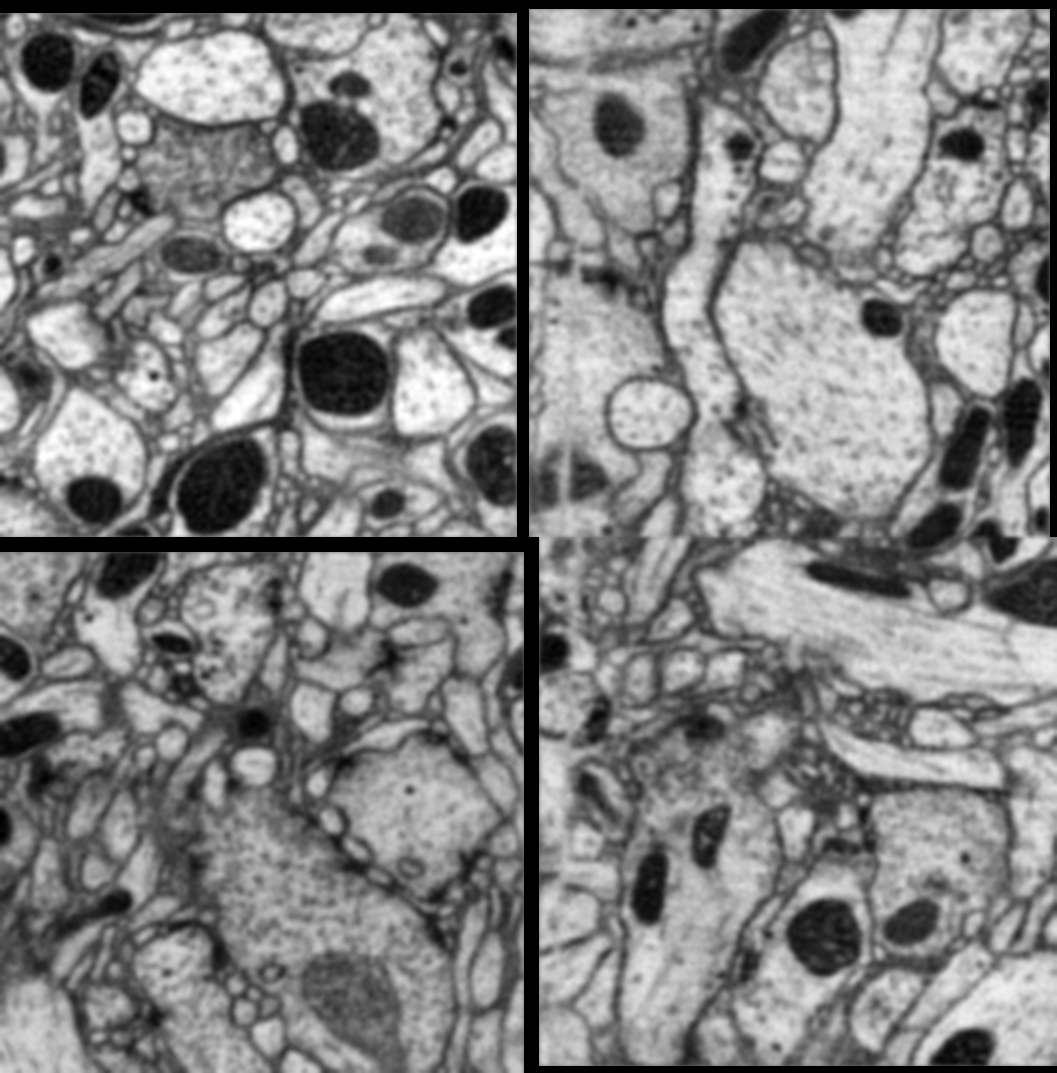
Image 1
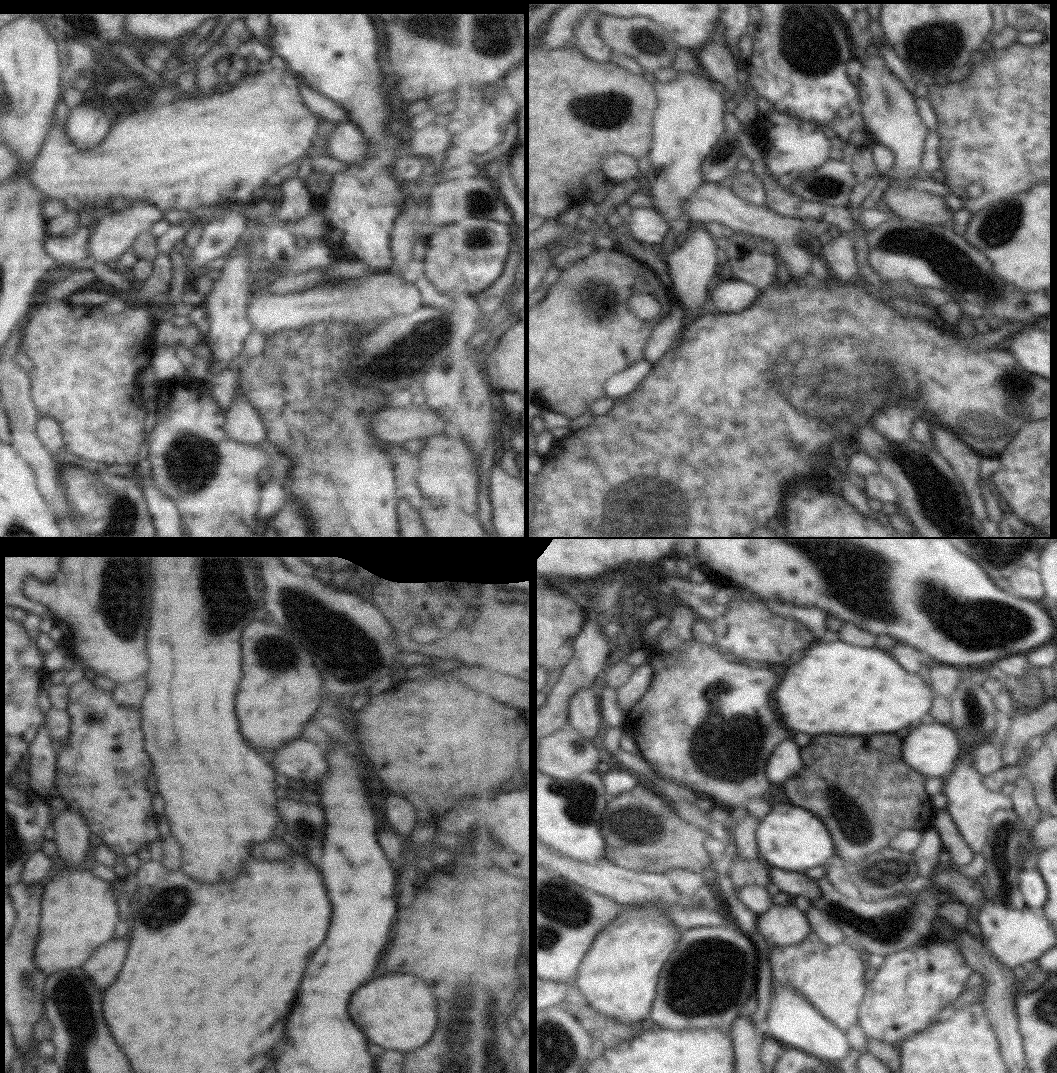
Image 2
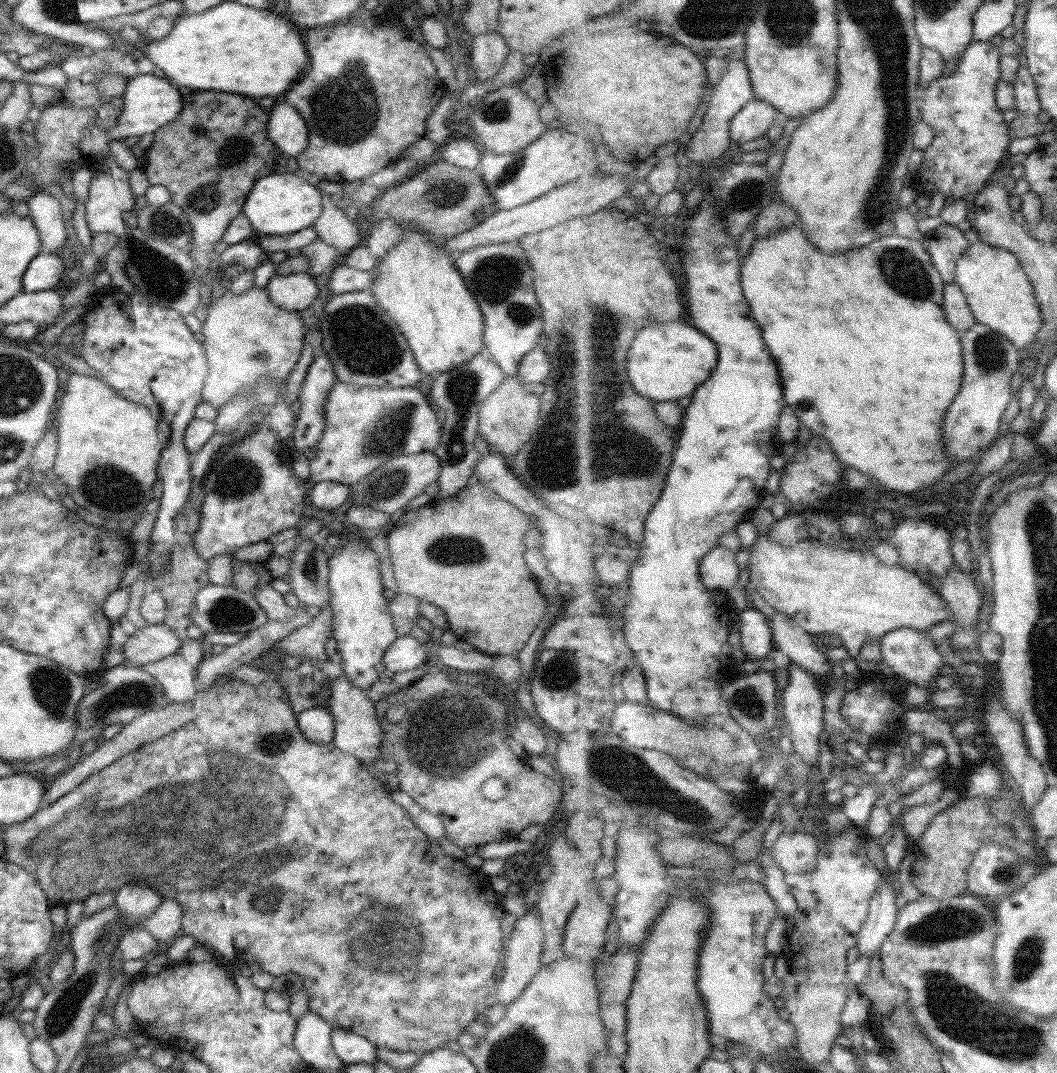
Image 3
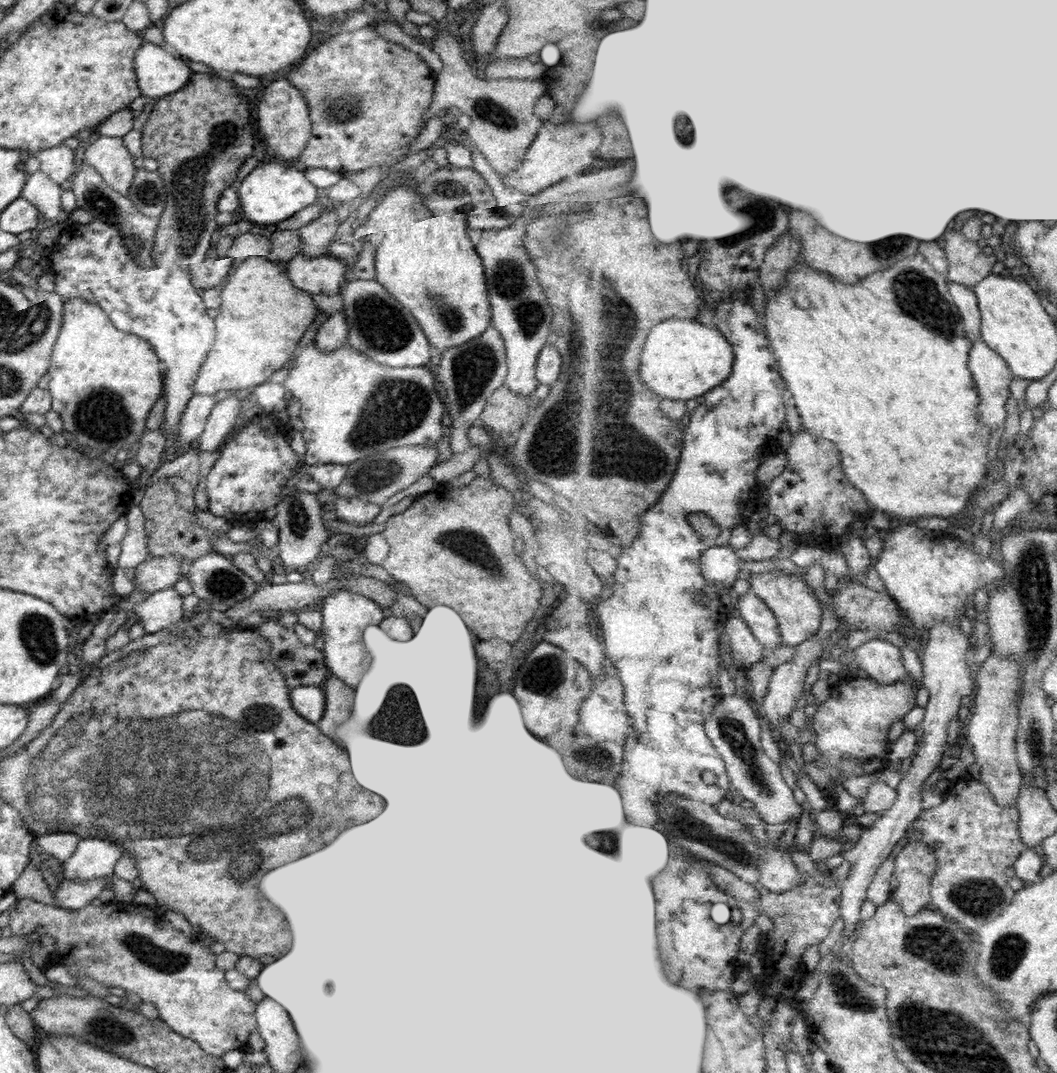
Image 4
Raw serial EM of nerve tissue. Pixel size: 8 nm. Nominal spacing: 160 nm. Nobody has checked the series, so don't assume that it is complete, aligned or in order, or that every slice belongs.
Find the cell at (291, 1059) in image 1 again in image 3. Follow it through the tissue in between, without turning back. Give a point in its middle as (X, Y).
(350, 1047)

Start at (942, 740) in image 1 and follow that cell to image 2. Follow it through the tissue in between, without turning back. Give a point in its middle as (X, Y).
(107, 240)

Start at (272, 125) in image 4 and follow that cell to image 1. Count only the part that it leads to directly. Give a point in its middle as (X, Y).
(284, 143)

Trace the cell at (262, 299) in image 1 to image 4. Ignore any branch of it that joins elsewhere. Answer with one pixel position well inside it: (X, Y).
(322, 275)

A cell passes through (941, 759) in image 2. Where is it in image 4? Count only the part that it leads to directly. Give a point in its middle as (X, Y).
(158, 72)

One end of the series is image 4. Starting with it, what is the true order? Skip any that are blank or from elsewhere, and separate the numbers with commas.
4, 3, 2, 1

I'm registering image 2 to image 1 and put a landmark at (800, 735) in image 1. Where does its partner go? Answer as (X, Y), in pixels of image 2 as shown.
(228, 261)

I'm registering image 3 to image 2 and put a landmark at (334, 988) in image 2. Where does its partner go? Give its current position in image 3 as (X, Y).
(728, 341)

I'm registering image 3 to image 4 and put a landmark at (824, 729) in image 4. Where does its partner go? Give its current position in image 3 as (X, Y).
(842, 715)

